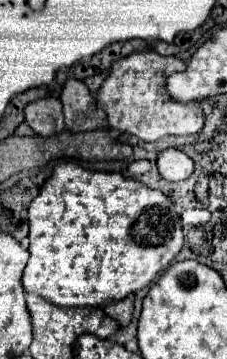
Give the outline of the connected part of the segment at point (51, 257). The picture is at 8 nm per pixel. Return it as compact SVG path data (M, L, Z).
M59 163L40 194L28 206L30 260L24 268L24 290L56 306L106 306L138 292L160 278L182 250L180 216L170 196L116 172L90 172L77 163Z

